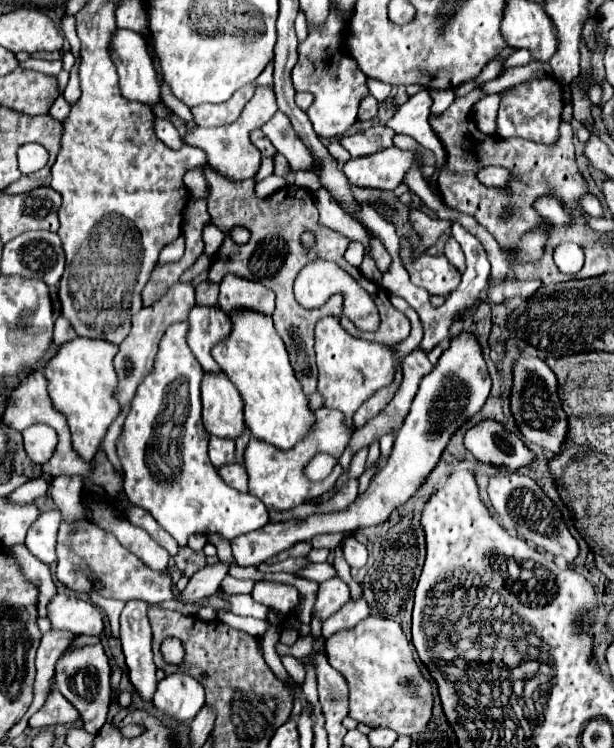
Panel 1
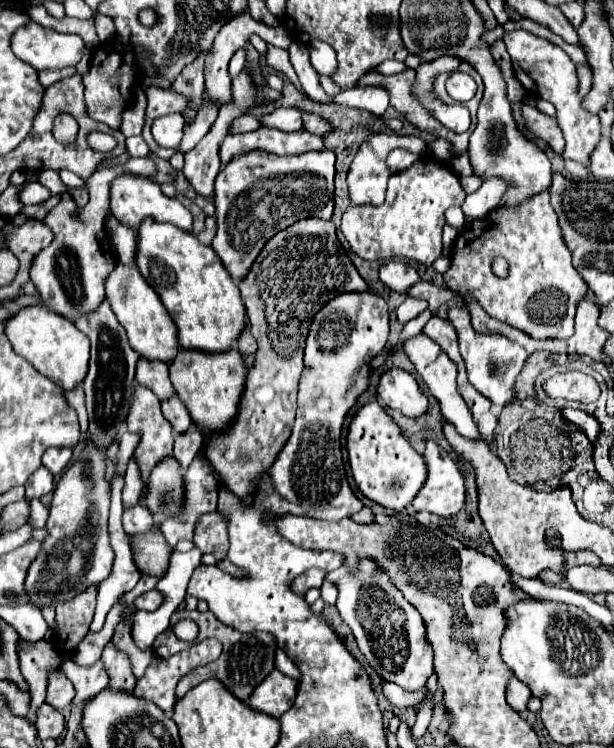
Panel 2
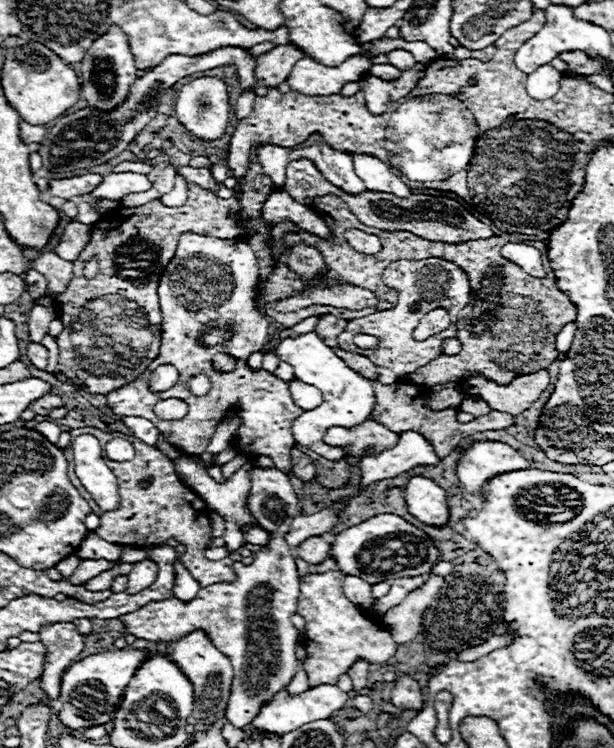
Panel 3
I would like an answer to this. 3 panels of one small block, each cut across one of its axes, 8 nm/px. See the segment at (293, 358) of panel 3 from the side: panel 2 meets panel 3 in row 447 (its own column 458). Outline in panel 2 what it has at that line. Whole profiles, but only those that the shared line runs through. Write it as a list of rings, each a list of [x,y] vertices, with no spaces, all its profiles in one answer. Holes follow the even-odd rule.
[[[466,304],[450,308],[448,310],[448,320],[456,326],[458,330],[458,340],[460,340],[460,354],[466,362],[466,370],[468,370],[468,380],[472,382],[472,386],[484,394],[492,404],[504,406],[508,402],[514,400],[514,380],[520,374],[524,362],[526,362],[526,350],[522,346],[518,346],[516,342],[504,338],[502,334],[478,334],[472,324],[470,324],[470,310]]]

